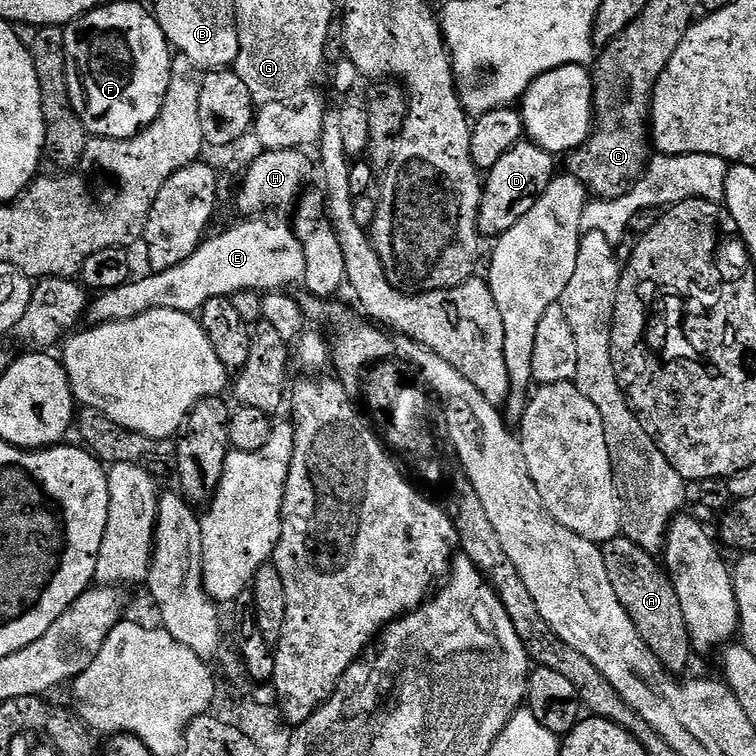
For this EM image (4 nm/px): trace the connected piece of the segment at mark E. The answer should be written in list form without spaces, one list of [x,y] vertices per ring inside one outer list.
[[[248,218],[221,236],[213,235],[186,262],[170,270],[152,272],[141,280],[132,278],[127,284],[101,291],[91,303],[86,320],[89,325],[122,322],[138,318],[150,310],[178,310],[196,314],[206,302],[219,296],[231,298],[240,291],[267,294],[287,289],[287,284],[299,285],[304,278],[306,258],[303,246],[288,224],[271,224],[268,218]]]

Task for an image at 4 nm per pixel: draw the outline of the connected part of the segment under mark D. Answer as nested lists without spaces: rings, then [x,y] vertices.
[[[521,142],[511,148],[493,168],[487,169],[486,179],[480,193],[480,234],[481,237],[498,238],[510,226],[518,226],[530,210],[546,194],[550,182],[556,179],[557,157],[542,146],[531,142]]]

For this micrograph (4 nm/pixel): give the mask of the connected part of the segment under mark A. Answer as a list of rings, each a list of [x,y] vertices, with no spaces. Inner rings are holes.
[[[623,534],[603,544],[602,551],[606,562],[606,574],[610,574],[614,594],[618,594],[626,614],[630,614],[646,646],[654,650],[656,657],[664,663],[666,671],[673,674],[686,671],[688,663],[691,662],[692,656],[694,657],[694,649],[686,618],[682,618],[682,602],[678,602],[678,594],[665,565],[653,553],[642,550],[638,542]]]

